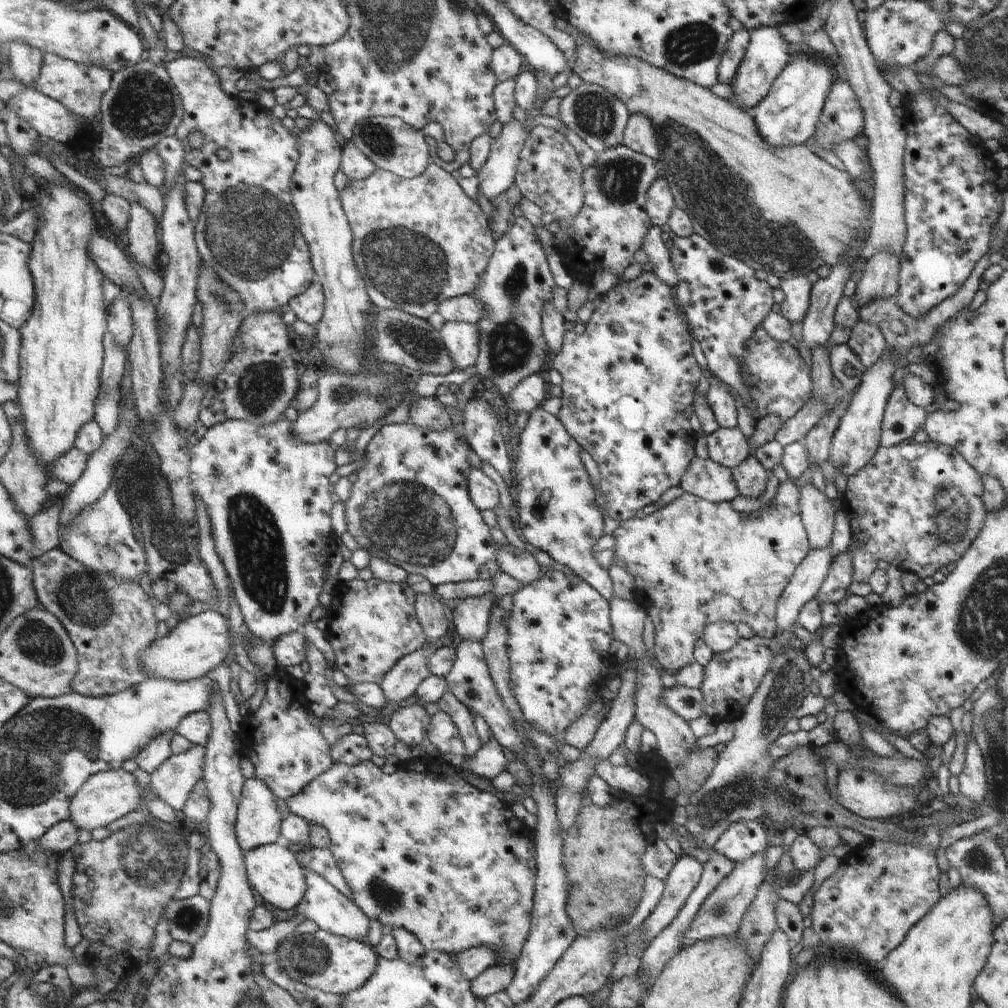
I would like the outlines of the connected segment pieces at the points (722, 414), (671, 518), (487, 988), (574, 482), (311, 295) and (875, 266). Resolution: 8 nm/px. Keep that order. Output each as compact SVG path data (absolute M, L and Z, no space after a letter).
M713 374L707 376L707 390L705 390L705 402L715 418L715 424L719 428L735 428L737 426L737 414L739 404L737 398L733 398L731 392L727 392L727 386Z
M793 482L777 488L771 506L755 516L741 518L727 502L709 504L699 498L675 498L663 508L643 518L629 518L619 522L611 532L613 538L613 566L621 568L633 580L635 602L645 610L653 624L653 664L659 672L673 674L695 664L693 646L701 640L703 628L715 622L745 622L757 638L773 638L773 610L779 592L787 586L797 566L809 552L807 534L799 520L799 490Z
M497 964L483 972L479 980L473 982L473 994L481 998L489 998L499 992L509 992L509 986L513 984L517 976L517 966L515 964Z
M543 408L535 410L531 414L529 424L525 426L523 434L519 436L519 452L517 452L517 464L515 464L515 486L517 486L517 498L519 498L519 524L521 532L527 538L527 542L549 554L555 562L569 566L573 576L581 578L587 586L593 586L607 602L611 598L611 582L607 572L597 566L597 562L591 558L591 546L595 540L601 538L601 516L593 506L593 490L587 484L587 474L577 458L579 446L569 438L569 432L561 424L561 420Z
M313 282L311 288L307 288L289 302L289 308L295 312L297 318L305 320L311 326L317 326L325 316L325 304L327 300L323 286L319 282Z
M877 250L875 254L871 254L865 260L863 276L857 280L857 288L855 288L855 298L859 306L877 296L897 298L899 270L901 270L899 254L887 250Z

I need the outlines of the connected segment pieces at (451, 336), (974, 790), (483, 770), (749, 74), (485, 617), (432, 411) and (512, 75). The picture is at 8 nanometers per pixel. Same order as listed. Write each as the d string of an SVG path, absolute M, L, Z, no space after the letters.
M447 322L443 324L441 342L453 362L453 372L465 372L477 366L479 358L479 330L469 322Z
M967 734L965 740L965 766L957 776L959 794L981 804L985 800L985 766L973 738Z
M489 736L483 744L483 750L479 750L475 754L473 762L469 762L469 770L481 778L489 778L493 782L497 776L507 772L507 764L509 764L509 760L503 752L503 746L499 744L499 740L495 736Z
M765 24L765 26L757 26L757 28L749 28L747 30L747 48L743 54L743 60L737 68L737 74L733 76L731 82L731 90L735 94L735 100L731 100L735 106L739 108L753 108L761 98L767 96L773 80L777 80L777 76L781 74L781 70L789 64L789 58L793 56L791 44L787 44L785 36L779 30L779 24Z
M487 594L483 598L467 598L459 600L455 612L451 614L453 626L463 642L485 642L491 630L491 616L497 604L495 594Z
M417 398L409 406L409 418L415 426L431 428L431 430L445 430L453 426L447 408L437 398Z
M505 42L501 48L493 50L491 70L497 82L503 84L509 80L517 80L527 70L527 64L525 64L525 58L509 42Z

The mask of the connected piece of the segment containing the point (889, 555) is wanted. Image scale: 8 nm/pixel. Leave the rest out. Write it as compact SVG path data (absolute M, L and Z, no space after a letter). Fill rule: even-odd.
M901 442L893 448L879 446L867 464L847 476L845 490L837 496L839 510L847 516L851 532L845 548L851 566L851 582L867 584L871 572L877 570L877 562L887 562L889 566L897 566L901 572L917 574L921 580L923 576L939 572L943 566L951 570L983 528L987 512L981 504L981 494L981 478L953 448L933 442L925 446L915 442Z

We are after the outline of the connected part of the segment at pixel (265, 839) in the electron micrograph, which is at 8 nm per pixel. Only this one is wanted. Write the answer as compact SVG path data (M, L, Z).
M259 776L245 778L243 798L239 806L239 820L237 820L237 840L243 852L259 846L267 846L267 844L277 844L277 840L283 840L281 828L285 820L281 818L281 808L277 800L279 800L277 794L271 790L271 786L265 780L261 780Z

